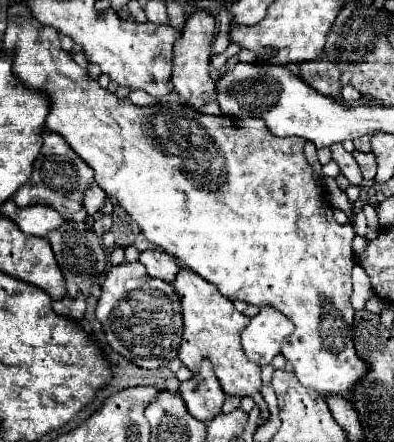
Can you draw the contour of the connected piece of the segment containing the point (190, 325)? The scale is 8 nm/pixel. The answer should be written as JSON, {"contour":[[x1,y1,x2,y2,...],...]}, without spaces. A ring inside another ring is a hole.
{"contour":[[181,267,175,281,173,281,175,293,179,295,181,307,183,307,183,341,179,347,179,359,187,369,195,373,199,369,199,361,207,357,213,367,215,375,227,395,249,395,255,399,255,403,261,407,261,423,269,419,267,403,261,395,261,369,259,365,251,363,241,347,241,331,245,329,249,317,239,313,231,299,217,293,215,285,207,283,203,277,193,273,191,269]]}

